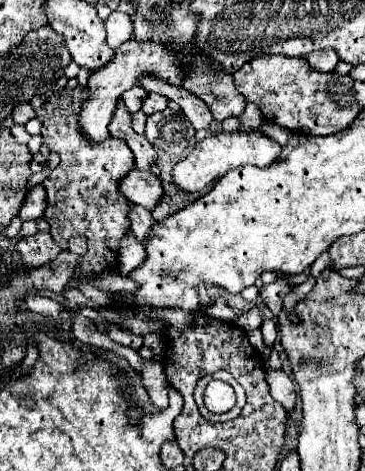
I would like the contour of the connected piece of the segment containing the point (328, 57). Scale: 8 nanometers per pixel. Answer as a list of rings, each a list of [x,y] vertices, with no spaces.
[[[322,49],[322,51],[312,51],[310,55],[306,55],[308,63],[318,69],[318,71],[334,71],[336,63],[340,61],[338,59],[338,53],[336,51],[330,51],[330,49]]]

